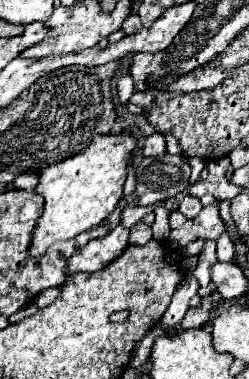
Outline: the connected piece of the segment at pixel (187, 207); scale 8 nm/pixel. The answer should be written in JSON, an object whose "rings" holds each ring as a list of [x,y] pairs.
{"rings":[[[186,194],[186,196],[182,198],[182,202],[180,202],[178,210],[180,210],[186,218],[196,218],[196,216],[198,216],[198,212],[202,210],[202,204],[200,204],[200,200],[198,200],[196,196]]]}

